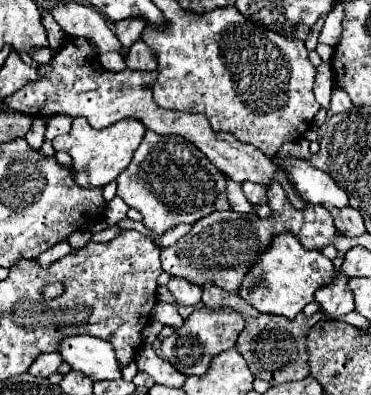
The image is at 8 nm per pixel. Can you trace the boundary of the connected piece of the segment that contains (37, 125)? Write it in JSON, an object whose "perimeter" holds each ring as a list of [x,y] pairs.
{"perimeter":[[[36,118],[36,120],[33,121],[29,133],[25,136],[25,139],[31,148],[36,150],[41,148],[41,145],[44,142],[45,131],[46,123],[43,120],[40,120],[40,118]]]}

